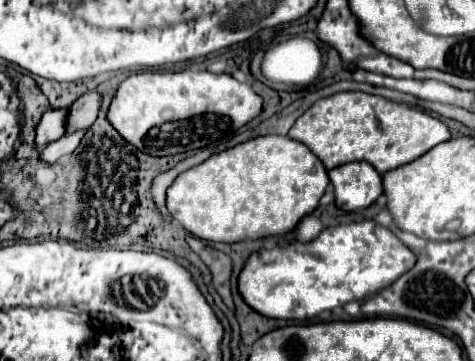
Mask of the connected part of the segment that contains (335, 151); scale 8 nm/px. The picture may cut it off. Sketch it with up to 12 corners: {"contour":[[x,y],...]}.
{"contour":[[381,96],[317,100],[289,130],[327,170],[385,174],[451,134]]}

